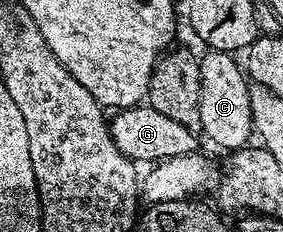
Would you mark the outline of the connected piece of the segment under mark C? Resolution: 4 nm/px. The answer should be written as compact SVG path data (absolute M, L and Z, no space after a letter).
M207 50L201 56L202 92L200 93L200 131L207 135L218 147L226 147L227 152L237 151L247 146L252 139L254 122L250 116L250 88L247 76L233 54L229 51Z

